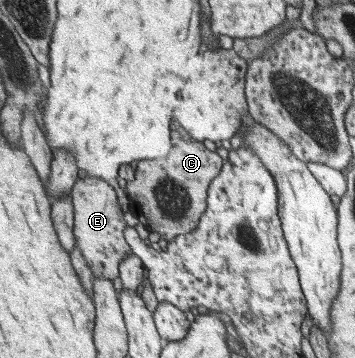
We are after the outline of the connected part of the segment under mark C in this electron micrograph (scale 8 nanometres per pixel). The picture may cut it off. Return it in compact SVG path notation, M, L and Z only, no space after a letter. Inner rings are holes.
M178 121L172 123L172 139L174 146L168 155L164 156L163 169L165 169L165 173L161 175L159 169L153 171L155 173L155 181L159 179L159 183L151 183L151 171L145 171L145 173L139 175L137 168L136 178L133 181L128 181L126 186L127 197L137 204L139 216L142 220L147 223L151 231L156 232L169 243L181 235L191 234L199 227L199 221L201 221L208 207L211 182L218 177L225 164L221 155L218 155L215 151L209 151L202 142L197 141L187 132Z

